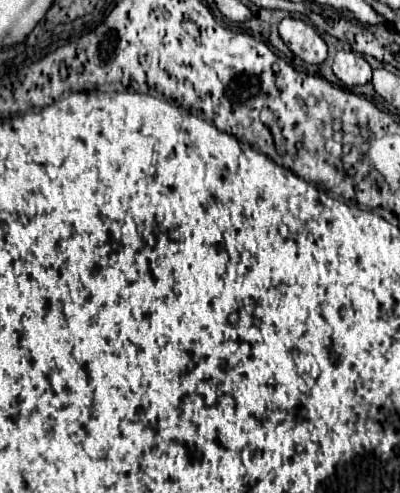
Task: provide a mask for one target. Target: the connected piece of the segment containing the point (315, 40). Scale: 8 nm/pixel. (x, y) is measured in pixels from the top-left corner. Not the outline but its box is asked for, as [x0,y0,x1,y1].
[279,17,327,63]

